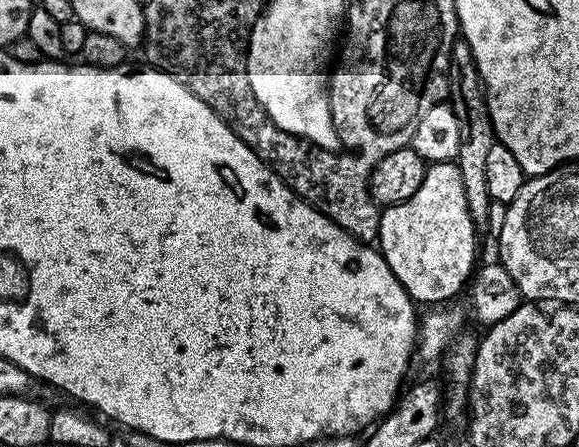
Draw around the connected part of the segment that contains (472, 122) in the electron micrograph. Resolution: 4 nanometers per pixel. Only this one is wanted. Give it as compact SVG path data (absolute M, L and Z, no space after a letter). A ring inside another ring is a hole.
M455 40L450 53L450 92L448 105L456 112L456 120L460 120L460 152L456 159L460 168L460 177L464 179L464 196L468 199L468 212L474 221L475 231L482 232L490 226L490 206L492 199L488 192L486 178L486 157L496 140L494 125L490 119L490 109L486 103L486 87L482 85L482 77L476 68L476 60L472 56L472 48L464 40Z

